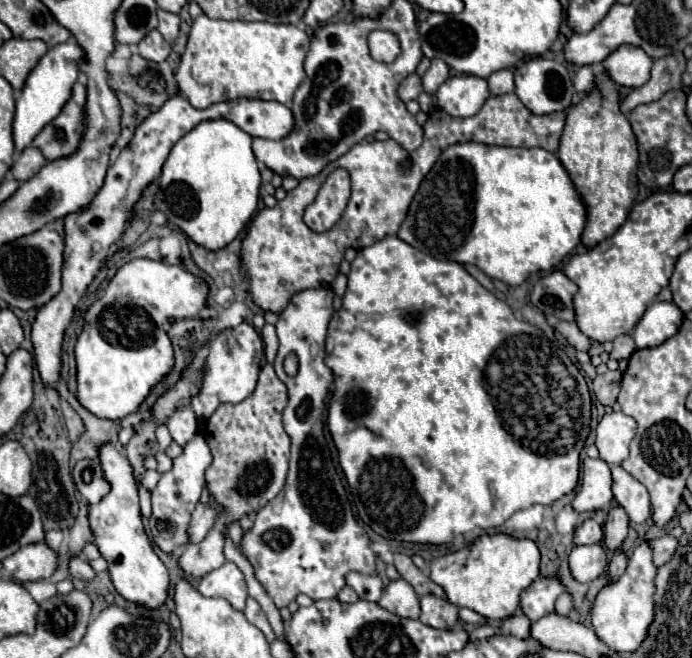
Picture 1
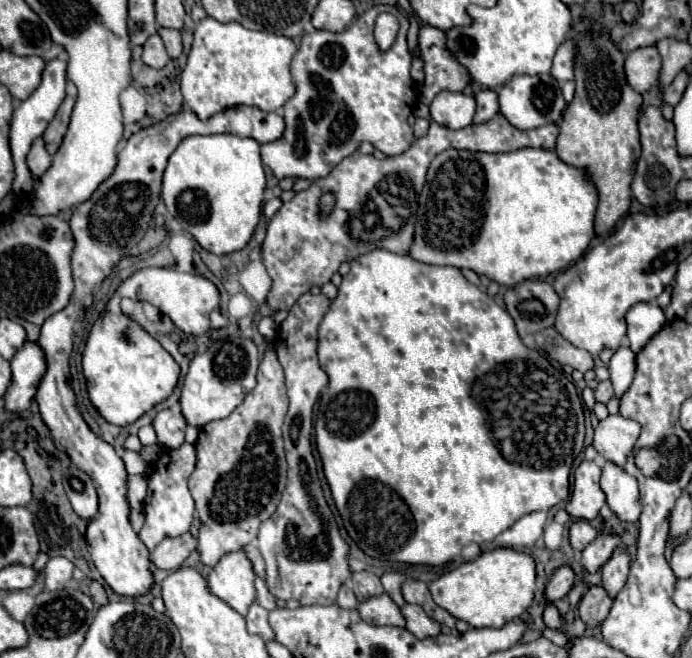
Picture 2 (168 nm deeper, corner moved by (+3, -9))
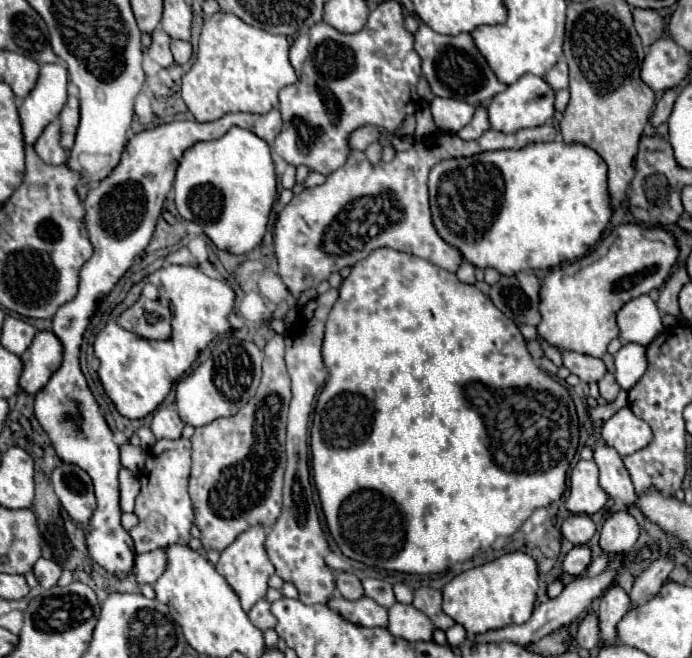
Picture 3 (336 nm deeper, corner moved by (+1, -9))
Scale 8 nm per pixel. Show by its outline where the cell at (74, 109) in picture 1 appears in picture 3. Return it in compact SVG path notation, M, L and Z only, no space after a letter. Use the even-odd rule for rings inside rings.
M69 83L67 87L69 91L69 99L59 115L59 123L61 123L61 145L65 151L69 151L75 143L75 133L77 133L77 125L79 125L79 91L73 83Z

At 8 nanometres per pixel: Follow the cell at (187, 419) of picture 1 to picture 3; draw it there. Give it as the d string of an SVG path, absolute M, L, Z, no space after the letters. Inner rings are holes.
M159 407L153 413L153 421L151 421L151 431L157 439L179 439L181 437L181 429L183 429L183 421L179 417L179 413L171 407Z

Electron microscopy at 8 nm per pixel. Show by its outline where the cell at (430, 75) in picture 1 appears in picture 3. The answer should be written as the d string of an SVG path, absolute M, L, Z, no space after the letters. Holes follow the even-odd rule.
M423 23L419 25L419 31L415 33L415 51L419 53L423 61L423 77L427 79L433 95L437 97L461 99L475 107L475 105L487 103L493 95L505 91L507 87L495 77L485 57L477 51L471 33L441 35Z

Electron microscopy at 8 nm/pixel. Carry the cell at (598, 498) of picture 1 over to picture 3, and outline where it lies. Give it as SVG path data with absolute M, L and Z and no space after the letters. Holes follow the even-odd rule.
M579 461L571 471L571 487L569 497L565 499L565 507L571 513L597 513L605 501L607 493L599 485L599 469L593 461Z

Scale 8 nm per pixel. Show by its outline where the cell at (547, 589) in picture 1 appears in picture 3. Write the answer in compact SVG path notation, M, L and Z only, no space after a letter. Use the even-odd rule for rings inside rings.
M579 545L579 547L573 547L565 559L563 559L563 573L565 575L583 575L583 571L587 569L591 561L591 549L587 545Z

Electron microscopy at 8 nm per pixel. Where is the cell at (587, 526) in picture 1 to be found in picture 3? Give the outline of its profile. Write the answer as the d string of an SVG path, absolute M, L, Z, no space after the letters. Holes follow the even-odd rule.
M571 515L563 521L561 533L565 539L569 539L573 545L583 545L595 535L595 523L587 515Z

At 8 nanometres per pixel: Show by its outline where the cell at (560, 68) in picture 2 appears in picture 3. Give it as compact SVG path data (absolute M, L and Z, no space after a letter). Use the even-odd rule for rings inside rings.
M559 61L547 75L545 81L557 91L557 89L565 89L565 63Z

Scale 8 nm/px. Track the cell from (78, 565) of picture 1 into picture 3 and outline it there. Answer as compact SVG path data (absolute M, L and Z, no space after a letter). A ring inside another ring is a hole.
M39 559L35 563L33 571L35 571L35 577L37 577L39 585L45 587L45 589L53 587L57 583L57 579L61 577L61 567L55 561L49 561L49 559Z

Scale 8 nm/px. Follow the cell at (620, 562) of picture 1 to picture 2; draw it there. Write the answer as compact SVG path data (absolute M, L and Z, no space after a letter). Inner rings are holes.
M601 585L589 587L589 591L585 593L585 597L583 597L581 603L579 603L581 619L583 619L589 627L599 625L599 623L607 617L609 609L611 609L611 603L613 603L613 599L607 595L605 587L601 587Z

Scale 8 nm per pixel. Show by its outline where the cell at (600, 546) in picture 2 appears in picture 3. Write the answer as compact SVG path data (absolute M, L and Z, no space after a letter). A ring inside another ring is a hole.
M629 511L613 513L601 527L599 545L605 553L623 553L633 549L639 539L639 525Z

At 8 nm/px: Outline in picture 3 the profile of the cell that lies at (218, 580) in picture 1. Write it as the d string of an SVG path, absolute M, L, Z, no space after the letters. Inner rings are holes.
M253 525L249 527L247 531L243 531L223 553L221 553L221 559L219 563L215 565L217 567L217 573L223 575L227 579L227 583L233 587L233 591L239 595L241 599L241 607L245 611L249 611L259 599L265 597L267 589L269 589L269 577L275 573L275 567L273 563L269 561L267 557L267 551L265 551L265 527L263 525Z

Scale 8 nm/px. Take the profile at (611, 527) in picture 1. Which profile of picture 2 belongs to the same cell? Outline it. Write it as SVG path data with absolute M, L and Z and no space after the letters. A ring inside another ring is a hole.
M617 547L613 551L613 555L609 557L609 561L603 565L603 569L601 569L603 587L607 589L607 593L611 597L615 597L621 591L621 587L625 585L627 573L629 573L629 563L631 563L631 557L625 551L625 547Z

